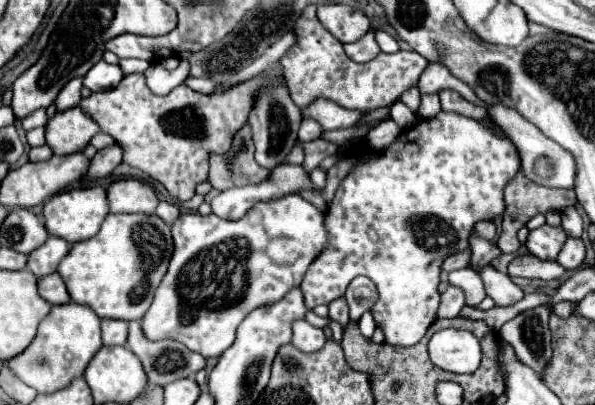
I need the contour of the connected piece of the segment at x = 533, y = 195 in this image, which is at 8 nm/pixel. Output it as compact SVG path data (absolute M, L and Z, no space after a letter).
M519 168L519 172L505 184L505 214L503 214L503 232L497 240L497 246L507 254L507 252L517 252L519 250L519 240L517 240L517 230L523 228L529 218L533 218L535 214L547 214L549 210L561 212L567 206L575 206L577 198L575 198L575 190L573 188L547 188L547 186L539 186L533 180L527 180L527 176L523 174L523 170Z

